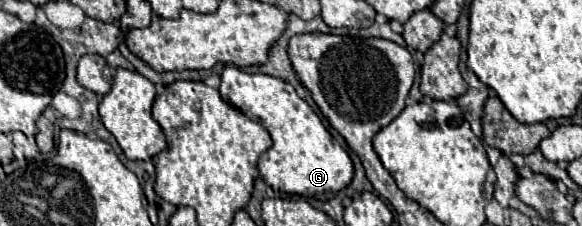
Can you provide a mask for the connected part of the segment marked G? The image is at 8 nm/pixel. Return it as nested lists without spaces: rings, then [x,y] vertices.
[[[226,66],[218,90],[226,102],[270,132],[274,144],[258,158],[260,176],[268,186],[286,194],[330,200],[350,184],[354,164],[348,152],[326,130],[320,116],[296,94],[292,84],[268,74],[248,74],[236,66]]]

